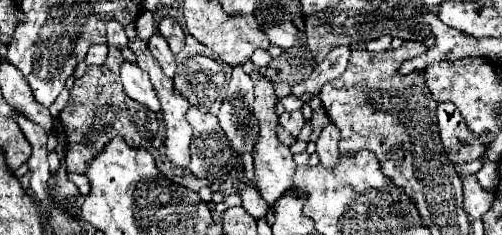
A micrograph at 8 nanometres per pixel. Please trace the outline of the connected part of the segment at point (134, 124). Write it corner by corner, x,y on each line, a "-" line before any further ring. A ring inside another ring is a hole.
108,23
108,55
110,61
102,67
86,67
84,75
74,81
74,87
70,89
70,99
66,107
60,111
58,119
66,131
66,167
72,173
86,173
88,163
114,139
122,137
130,147
150,147
154,135
158,133
158,119
156,113
150,109
134,103
130,97
126,97
124,87
120,83
120,65
124,63
120,47
128,43
126,33
118,23
-
106,119
106,123
104,123

